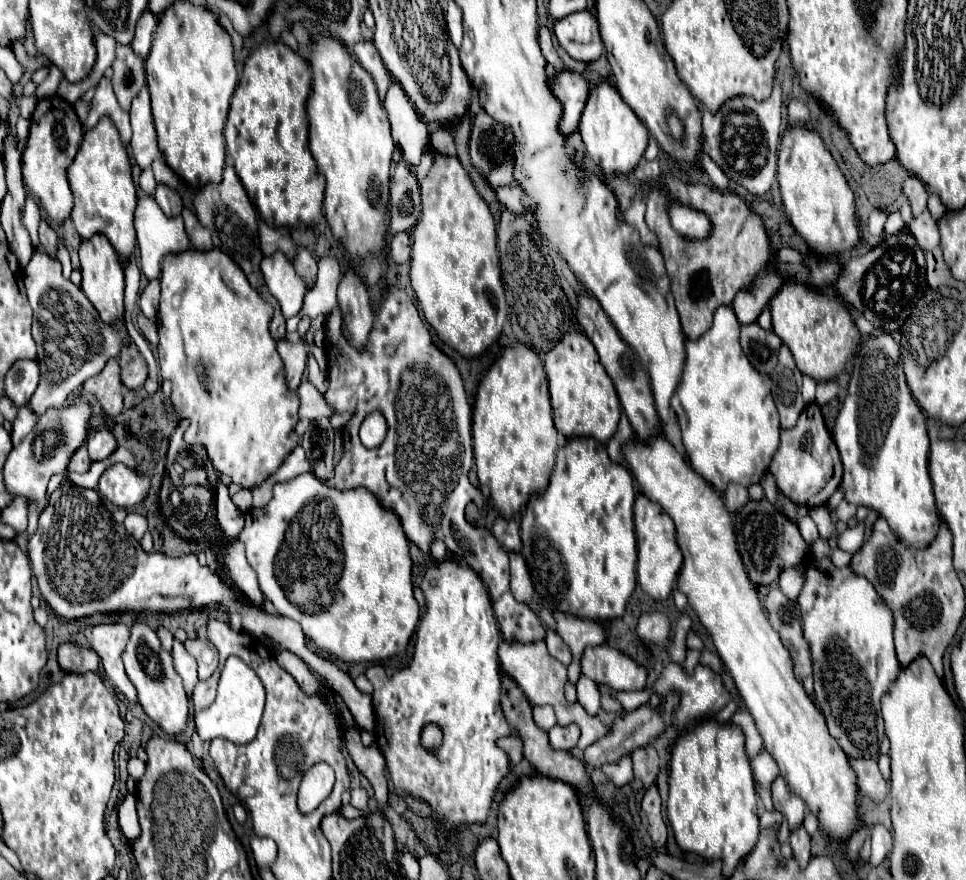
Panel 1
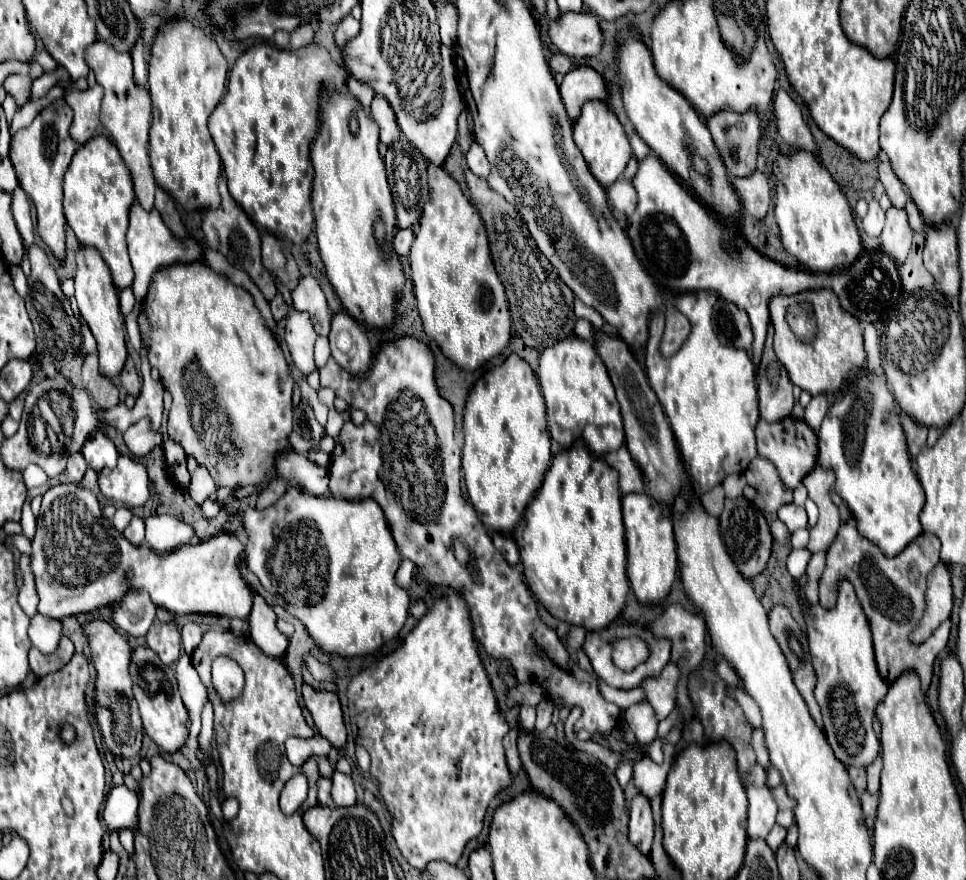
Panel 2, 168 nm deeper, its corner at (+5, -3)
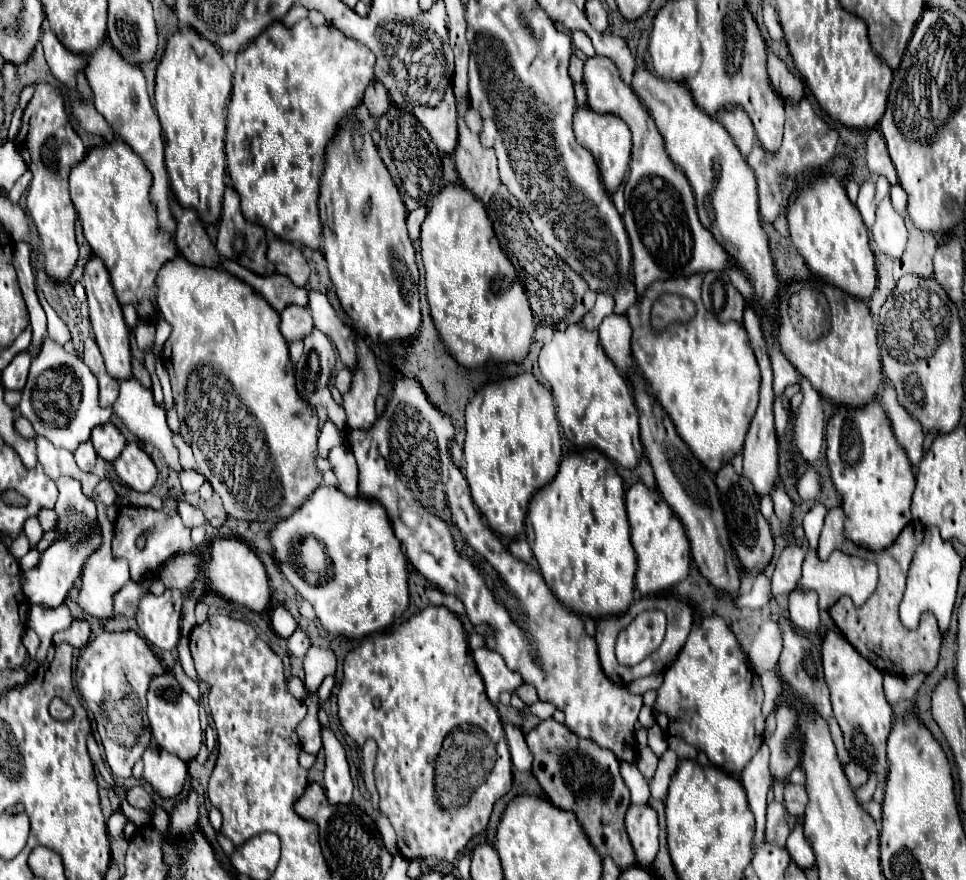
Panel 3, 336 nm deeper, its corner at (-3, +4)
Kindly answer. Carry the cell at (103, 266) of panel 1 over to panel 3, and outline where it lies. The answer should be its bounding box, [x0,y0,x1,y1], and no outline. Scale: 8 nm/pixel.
[84,256,132,380]

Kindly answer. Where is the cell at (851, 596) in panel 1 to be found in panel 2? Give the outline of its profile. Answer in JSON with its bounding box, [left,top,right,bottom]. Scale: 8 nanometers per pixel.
[806,581,888,767]

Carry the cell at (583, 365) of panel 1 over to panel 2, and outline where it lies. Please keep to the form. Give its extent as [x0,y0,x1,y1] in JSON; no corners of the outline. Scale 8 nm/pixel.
[538,337,624,457]

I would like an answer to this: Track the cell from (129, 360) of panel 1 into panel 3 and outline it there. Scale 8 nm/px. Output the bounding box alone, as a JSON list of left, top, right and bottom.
[132,360,152,388]

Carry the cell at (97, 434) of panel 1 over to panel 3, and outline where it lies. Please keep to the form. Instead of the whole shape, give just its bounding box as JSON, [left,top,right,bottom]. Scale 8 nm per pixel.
[92,424,126,462]

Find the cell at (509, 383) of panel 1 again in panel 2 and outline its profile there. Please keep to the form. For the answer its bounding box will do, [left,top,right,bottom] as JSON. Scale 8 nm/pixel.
[462,355,550,535]

